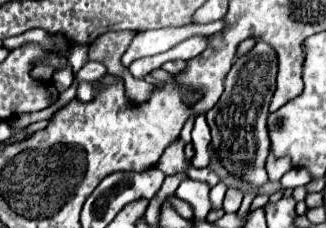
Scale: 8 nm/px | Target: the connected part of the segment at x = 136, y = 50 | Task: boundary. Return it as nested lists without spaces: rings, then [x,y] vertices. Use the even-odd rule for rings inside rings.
[[[223,19],[207,23],[193,23],[182,27],[167,27],[149,32],[141,32],[133,38],[128,49],[123,54],[121,62],[125,64],[125,68],[129,67],[134,60],[141,56],[153,56],[159,52],[165,52],[195,35],[210,36],[224,29],[226,22]],[[145,50],[145,52],[143,52]]]

